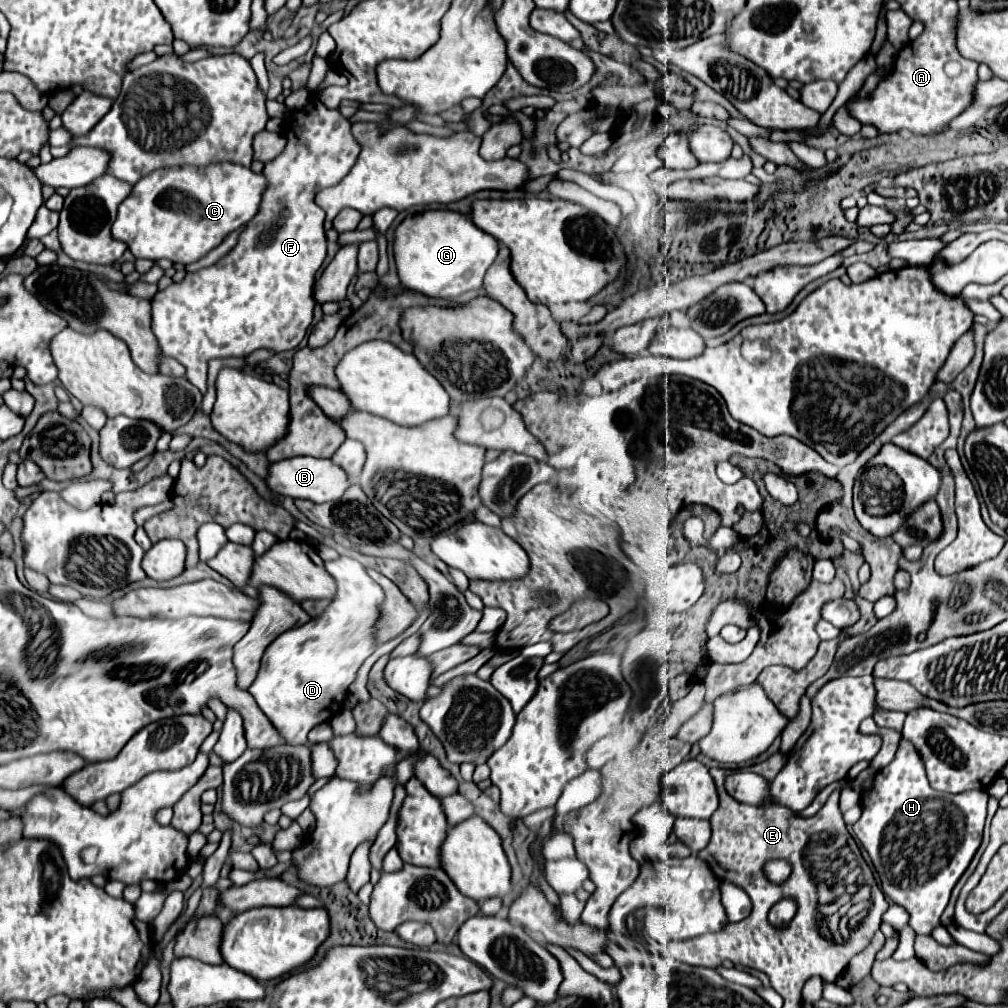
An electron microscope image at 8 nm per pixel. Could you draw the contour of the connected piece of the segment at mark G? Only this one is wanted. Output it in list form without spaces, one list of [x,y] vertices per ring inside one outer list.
[[[428,209],[416,213],[412,217],[406,217],[394,231],[394,261],[402,287],[418,291],[428,297],[448,299],[458,297],[472,289],[480,289],[482,279],[488,267],[494,263],[496,255],[498,255],[498,241],[492,235],[478,229],[466,215],[450,209]]]

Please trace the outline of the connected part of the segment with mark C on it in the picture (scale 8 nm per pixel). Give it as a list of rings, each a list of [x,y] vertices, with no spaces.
[[[212,163],[208,167],[172,167],[160,169],[142,177],[132,193],[120,203],[118,217],[112,225],[112,235],[128,245],[136,259],[170,259],[172,263],[194,263],[222,243],[226,235],[244,227],[258,211],[266,189],[264,175],[252,173],[236,163]]]

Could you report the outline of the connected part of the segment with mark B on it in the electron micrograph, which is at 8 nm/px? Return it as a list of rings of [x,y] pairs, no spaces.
[[[292,457],[278,463],[270,463],[266,485],[272,493],[292,497],[292,499],[308,499],[314,503],[334,501],[338,499],[344,489],[348,489],[354,481],[344,475],[340,467],[336,467],[330,459],[316,459],[316,457]]]

